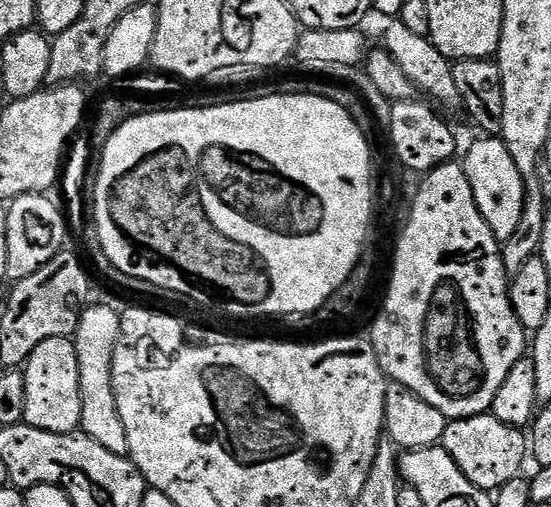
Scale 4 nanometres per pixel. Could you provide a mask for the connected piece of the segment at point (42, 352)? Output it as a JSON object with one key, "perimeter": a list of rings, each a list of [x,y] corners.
{"perimeter":[[[68,336],[47,338],[47,342],[39,342],[29,359],[23,365],[25,374],[25,419],[24,423],[35,426],[39,430],[47,430],[51,434],[73,434],[81,426],[81,399],[79,398],[79,358],[75,354],[75,346]]]}

